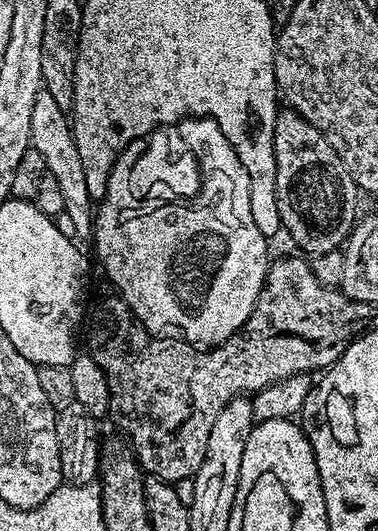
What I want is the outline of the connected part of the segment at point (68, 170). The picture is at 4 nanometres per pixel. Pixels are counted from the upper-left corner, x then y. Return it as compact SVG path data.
M40 89L36 93L34 109L30 115L30 143L33 151L44 157L43 169L50 176L58 180L59 187L62 188L62 195L65 201L63 213L74 220L74 232L76 238L91 239L94 234L94 199L86 189L86 171L82 168L82 151L72 135L72 124L69 115L64 109L54 101L54 96L46 89Z

